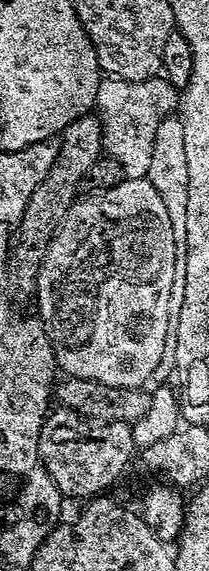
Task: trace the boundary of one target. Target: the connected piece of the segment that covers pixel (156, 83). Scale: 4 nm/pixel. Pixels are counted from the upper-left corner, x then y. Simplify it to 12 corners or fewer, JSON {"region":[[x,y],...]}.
{"region":[[164,76],[97,89],[104,157],[144,178],[155,128],[178,109]]}

